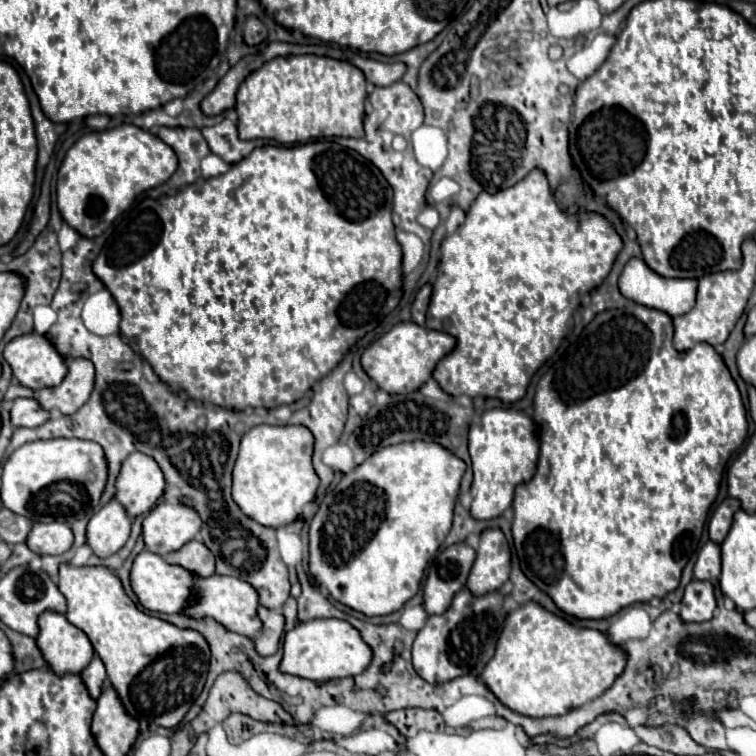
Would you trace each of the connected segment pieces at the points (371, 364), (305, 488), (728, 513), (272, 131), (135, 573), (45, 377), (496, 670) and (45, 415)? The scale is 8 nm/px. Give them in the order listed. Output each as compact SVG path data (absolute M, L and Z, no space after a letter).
M401 322L393 326L387 334L383 334L379 340L375 340L361 356L363 370L371 376L373 382L377 382L379 388L383 388L389 394L409 394L419 390L433 374L435 364L447 356L455 348L455 338L429 330L425 326L419 326L415 322Z
M261 424L251 428L241 440L241 450L233 468L233 500L239 508L249 518L269 528L295 522L319 488L319 476L311 462L313 444L315 438L307 426Z
M725 498L713 512L711 520L709 520L709 538L717 544L723 542L723 538L727 536L731 522L733 522L733 514L741 508L741 502L737 498Z
M315 54L277 56L251 72L237 90L239 138L269 138L281 144L301 144L319 136L363 138L365 98L363 72L349 62Z
M143 550L135 562L133 562L133 570L131 570L131 586L139 598L139 602L153 612L165 612L165 614L173 614L173 612L183 612L189 604L191 604L191 592L195 582L199 580L197 574L191 574L187 568L183 566L175 566L175 564L167 564L159 554L151 554L149 550Z
M25 334L13 338L5 350L5 360L13 368L13 376L27 388L39 390L57 386L65 374L65 358L55 350L55 344L45 334Z
M527 602L519 610L507 616L505 628L495 648L495 656L481 672L481 680L511 710L531 718L545 718L545 716L563 716L603 694L615 682L615 678L625 670L625 664L627 664L627 652L621 646L613 644L605 632L575 626L551 614L537 602Z
M17 398L11 408L13 426L41 426L49 420L49 410L43 410L35 398Z

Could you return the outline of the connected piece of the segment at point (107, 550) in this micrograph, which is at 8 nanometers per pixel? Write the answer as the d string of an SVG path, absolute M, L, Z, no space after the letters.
M119 500L105 504L87 524L87 544L99 558L119 552L131 534L133 518L123 510Z

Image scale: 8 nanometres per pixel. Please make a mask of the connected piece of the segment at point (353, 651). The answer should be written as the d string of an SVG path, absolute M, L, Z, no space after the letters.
M315 618L297 624L285 634L281 672L323 682L331 678L345 678L361 674L371 664L371 648L363 642L359 630L345 620Z

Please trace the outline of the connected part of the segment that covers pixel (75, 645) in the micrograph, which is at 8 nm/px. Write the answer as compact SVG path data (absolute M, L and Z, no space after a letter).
M45 610L39 616L37 646L43 652L49 668L57 674L83 672L93 658L93 646L87 634L67 622L65 614Z

